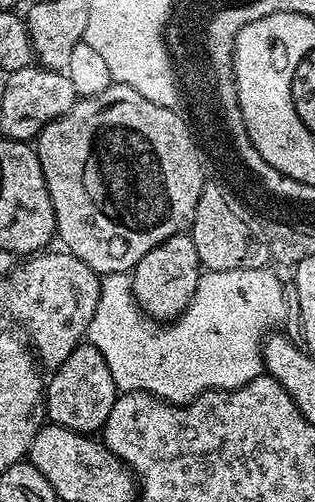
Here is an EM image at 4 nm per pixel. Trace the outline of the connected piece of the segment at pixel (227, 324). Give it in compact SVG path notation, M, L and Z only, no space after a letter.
M270 266L258 267L257 269L225 269L224 271L204 270L197 281L197 289L189 301L189 305L177 316L170 320L166 325L160 325L150 315L144 315L139 308L139 303L135 299L135 294L131 288L130 274L105 275L101 279L101 293L97 297L97 309L93 309L93 319L89 321L89 327L85 336L86 342L95 346L101 351L101 356L105 357L105 363L112 373L113 381L116 382L118 390L124 391L144 391L150 395L155 395L158 399L164 399L166 403L182 405L192 403L198 395L203 395L207 391L232 391L249 381L253 381L258 375L264 374L263 347L264 340L267 339L269 332L284 322L287 318L287 296L288 292L283 291L283 283L271 272Z

